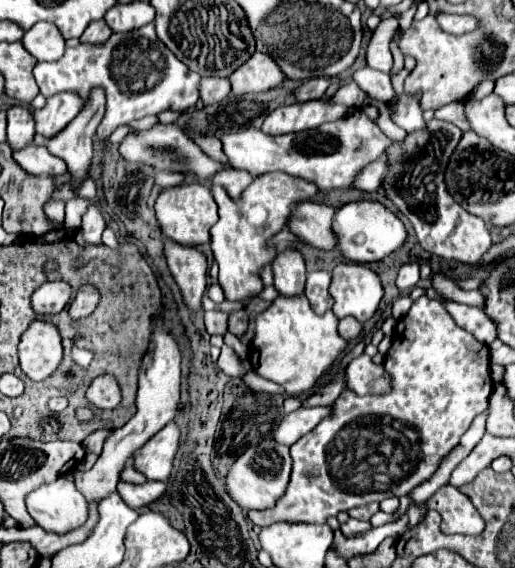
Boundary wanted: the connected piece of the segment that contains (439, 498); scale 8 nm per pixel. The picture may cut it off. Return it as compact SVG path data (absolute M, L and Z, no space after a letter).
M446 484L432 494L426 506L436 506L438 514L442 516L440 528L444 534L482 534L482 516L478 516L478 510L472 506L470 498L452 484Z

